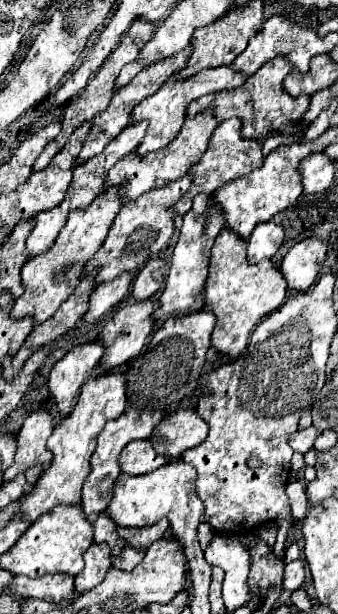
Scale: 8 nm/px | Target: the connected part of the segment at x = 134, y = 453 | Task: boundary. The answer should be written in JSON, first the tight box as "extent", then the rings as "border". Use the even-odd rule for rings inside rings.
{"extent":[120,440,168,474],"border":[[[134,440],[130,442],[122,454],[120,454],[120,466],[122,466],[122,472],[126,474],[148,474],[160,466],[164,466],[168,460],[168,456],[162,456],[158,454],[150,440]]]}

